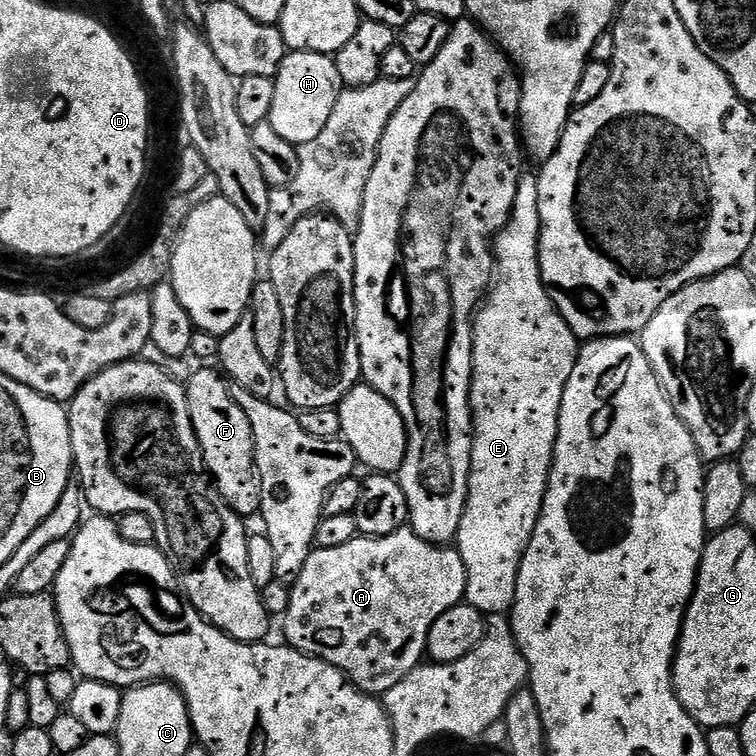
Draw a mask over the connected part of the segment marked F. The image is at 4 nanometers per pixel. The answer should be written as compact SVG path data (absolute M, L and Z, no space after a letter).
M197 367L186 387L194 434L198 434L212 483L221 498L240 517L255 517L260 511L260 477L256 474L256 447L250 430L250 418L246 418L242 406L234 402L229 381L215 367Z

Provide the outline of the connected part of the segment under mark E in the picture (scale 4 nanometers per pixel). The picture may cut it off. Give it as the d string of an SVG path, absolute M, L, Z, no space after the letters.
M521 175L518 182L518 194L514 198L512 217L508 219L501 232L496 234L494 241L494 283L483 301L482 307L474 317L474 354L472 355L472 473L468 479L468 501L462 514L462 526L458 526L458 534L454 547L460 553L462 562L466 562L466 594L464 600L470 606L483 612L485 617L502 616L511 613L516 597L516 583L522 566L522 558L530 546L530 538L538 526L538 518L542 514L544 496L548 492L548 475L552 469L552 456L556 452L556 439L560 433L560 407L562 394L566 390L566 382L570 382L570 374L574 374L576 359L581 350L575 334L566 326L566 318L554 306L540 273L540 219L538 218L538 182L536 176Z

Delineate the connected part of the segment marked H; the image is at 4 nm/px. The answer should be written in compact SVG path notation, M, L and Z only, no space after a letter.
M289 51L280 63L274 79L274 106L268 115L274 131L286 138L286 142L297 146L314 142L314 138L318 138L318 134L326 130L326 122L330 122L334 102L338 102L342 91L335 59L317 52Z

